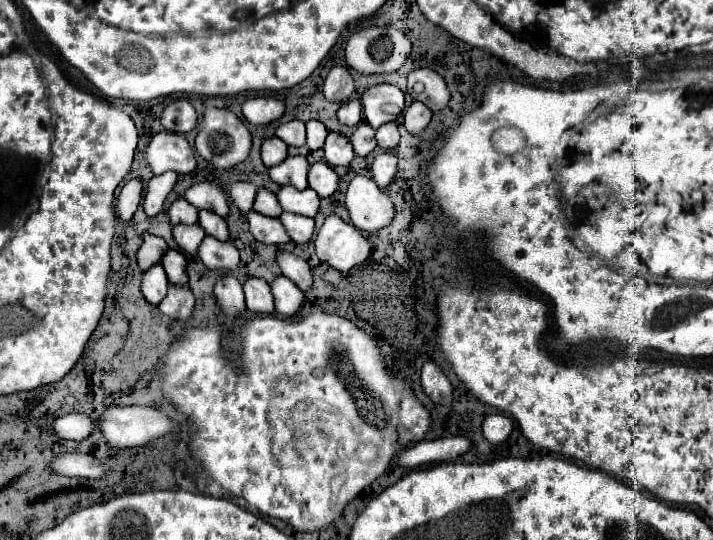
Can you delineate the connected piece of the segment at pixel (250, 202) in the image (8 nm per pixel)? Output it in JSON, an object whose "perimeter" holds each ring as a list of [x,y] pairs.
{"perimeter":[[[236,182],[230,186],[230,200],[238,206],[242,214],[248,214],[254,206],[256,186],[252,182]]]}

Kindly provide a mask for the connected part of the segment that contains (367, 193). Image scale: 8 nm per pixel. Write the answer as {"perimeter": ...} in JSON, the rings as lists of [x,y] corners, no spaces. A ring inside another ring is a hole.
{"perimeter":[[[356,176],[346,192],[346,208],[352,224],[360,232],[376,232],[388,226],[396,214],[392,200],[372,178]]]}

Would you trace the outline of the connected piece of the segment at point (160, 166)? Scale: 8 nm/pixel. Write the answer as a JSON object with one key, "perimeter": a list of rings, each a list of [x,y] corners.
{"perimeter":[[[160,132],[156,134],[146,150],[146,160],[154,174],[164,174],[174,170],[178,174],[190,174],[196,168],[194,150],[182,138],[182,134]]]}

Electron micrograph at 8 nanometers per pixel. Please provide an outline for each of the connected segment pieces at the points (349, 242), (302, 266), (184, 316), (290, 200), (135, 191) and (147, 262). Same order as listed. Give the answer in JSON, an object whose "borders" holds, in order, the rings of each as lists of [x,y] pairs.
{"borders":[[[[338,216],[326,218],[314,244],[320,262],[326,262],[340,272],[352,270],[370,254],[368,240],[352,224]]],[[[282,252],[278,256],[278,266],[286,278],[290,278],[302,292],[308,292],[312,288],[312,272],[304,258],[298,258],[294,254]]],[[[170,286],[166,298],[158,304],[158,308],[162,314],[170,316],[172,320],[186,322],[192,314],[192,308],[194,308],[194,296],[192,296],[190,288]]],[[[284,186],[284,188],[280,188],[280,192],[276,196],[278,196],[278,202],[284,208],[284,212],[310,216],[310,218],[314,218],[318,214],[320,196],[312,188],[306,188],[300,192],[300,190],[294,190],[292,186]]],[[[132,178],[124,184],[124,188],[120,190],[118,194],[118,200],[116,200],[116,214],[122,218],[122,220],[130,220],[140,204],[140,198],[142,198],[142,180],[140,178]]],[[[144,234],[144,244],[138,250],[138,266],[146,272],[150,270],[154,264],[162,262],[162,256],[166,254],[168,246],[162,238],[152,236],[152,234]]]]}

